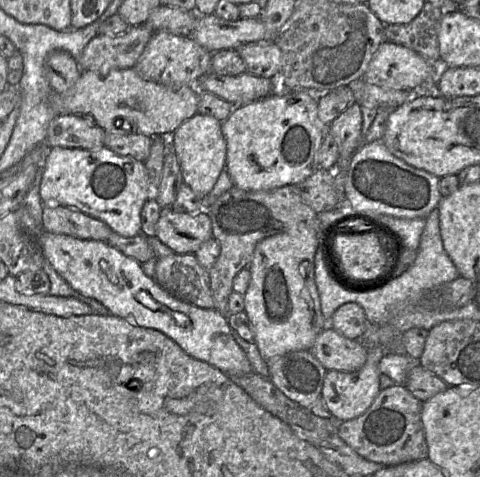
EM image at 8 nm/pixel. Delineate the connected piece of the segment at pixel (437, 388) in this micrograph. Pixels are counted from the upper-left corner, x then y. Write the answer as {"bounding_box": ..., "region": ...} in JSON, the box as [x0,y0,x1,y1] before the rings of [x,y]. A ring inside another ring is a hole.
{"bounding_box":[405,363,449,402],"region":[[[414,363],[408,372],[405,388],[418,400],[425,402],[449,386],[438,376]]]}

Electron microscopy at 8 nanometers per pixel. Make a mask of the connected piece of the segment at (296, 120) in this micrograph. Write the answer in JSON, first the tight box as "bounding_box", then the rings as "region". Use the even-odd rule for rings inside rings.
{"bounding_box":[222,83,327,191],"region":[[[276,83],[274,93],[261,100],[235,107],[222,122],[226,141],[226,165],[233,185],[245,191],[270,191],[285,185],[298,185],[318,168],[316,153],[321,147],[327,127],[318,118],[318,96],[307,91],[284,91]]]}

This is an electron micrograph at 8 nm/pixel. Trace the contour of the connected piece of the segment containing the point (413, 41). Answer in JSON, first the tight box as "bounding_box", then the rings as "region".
{"bounding_box":[385,2,446,65],"region":[[[425,2],[420,13],[408,24],[385,26],[385,41],[405,46],[433,65],[441,65],[438,33],[446,10]]]}

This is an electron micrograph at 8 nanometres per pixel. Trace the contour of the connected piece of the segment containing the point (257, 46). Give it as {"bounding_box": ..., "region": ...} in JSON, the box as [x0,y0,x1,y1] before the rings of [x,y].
{"bounding_box":[237,42,282,79],"region":[[[253,42],[239,46],[237,53],[246,65],[246,73],[278,79],[282,70],[282,52],[275,42]]]}

